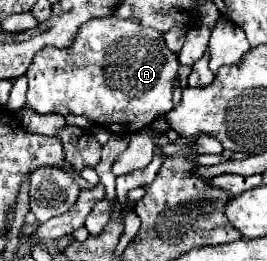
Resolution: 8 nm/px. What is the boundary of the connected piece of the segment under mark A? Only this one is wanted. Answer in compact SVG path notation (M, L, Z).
M108 16L104 20L88 20L76 34L74 42L66 50L44 48L34 56L32 66L26 72L28 78L28 108L38 114L78 114L104 126L112 134L130 136L150 126L158 116L164 116L174 108L172 92L178 78L178 54L166 48L160 32L152 28L140 28L136 20L118 20Z

